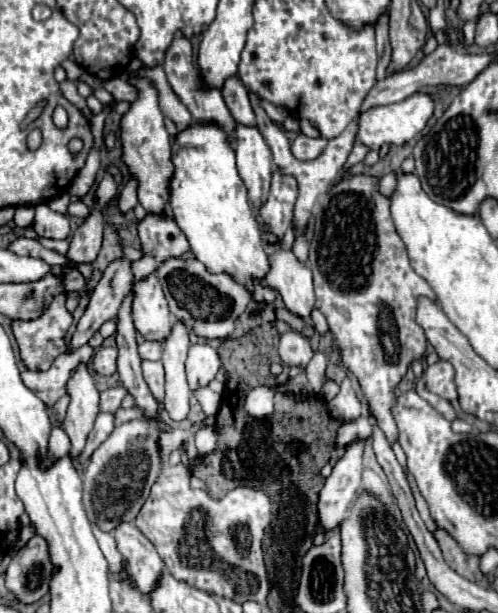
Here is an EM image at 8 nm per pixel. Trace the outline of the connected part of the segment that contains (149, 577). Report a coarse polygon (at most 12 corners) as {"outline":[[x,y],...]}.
{"outline":[[135,524],[115,528],[137,588],[149,596],[165,562]]}

